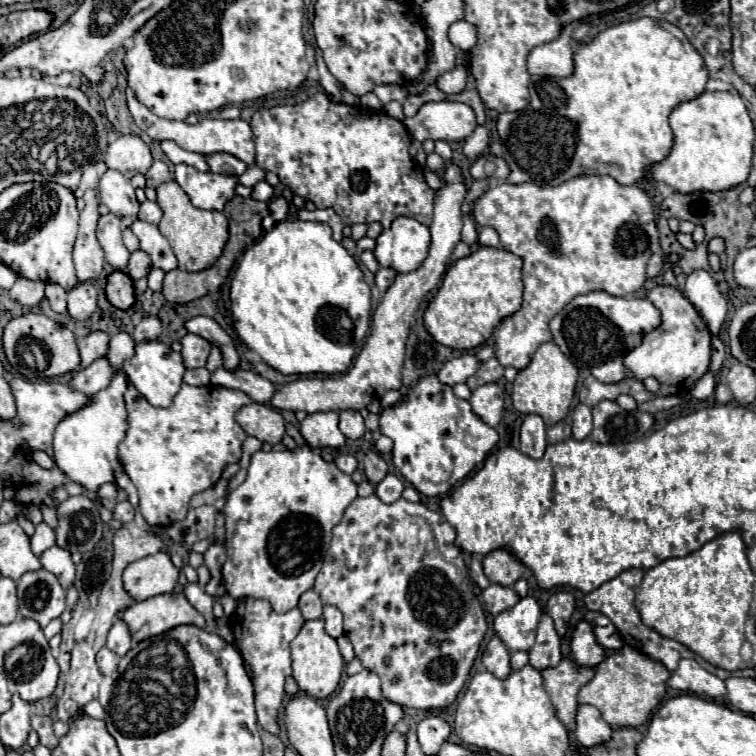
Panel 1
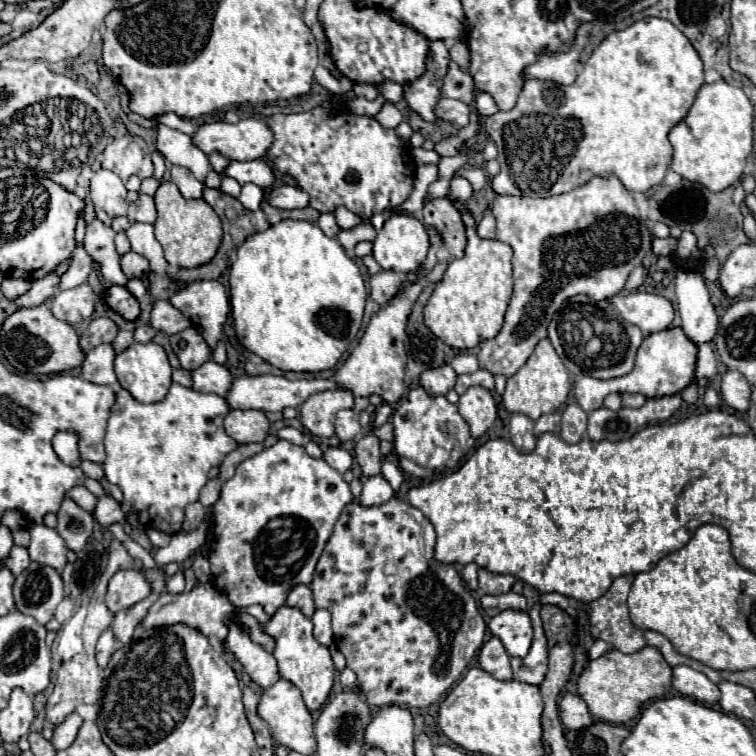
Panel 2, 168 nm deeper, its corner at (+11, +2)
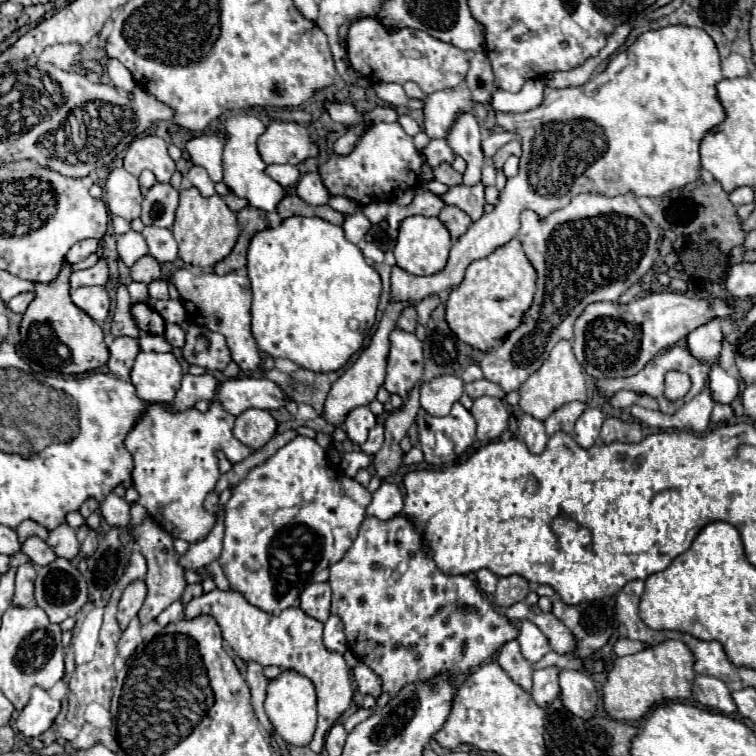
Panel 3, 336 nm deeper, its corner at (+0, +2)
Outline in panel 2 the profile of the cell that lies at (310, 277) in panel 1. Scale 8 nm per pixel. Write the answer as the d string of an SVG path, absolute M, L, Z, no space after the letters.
M285 219L279 224L269 226L265 232L251 234L239 248L237 248L237 258L229 270L229 286L231 286L231 308L233 308L233 322L235 322L235 334L239 342L253 354L261 356L265 362L281 368L281 370L293 370L293 372L321 372L333 368L343 352L349 348L349 344L355 340L361 322L363 322L363 310L367 302L367 292L365 284L361 278L361 272L357 264L345 254L343 246L335 240L323 234L323 230L315 222L305 222L305 220Z

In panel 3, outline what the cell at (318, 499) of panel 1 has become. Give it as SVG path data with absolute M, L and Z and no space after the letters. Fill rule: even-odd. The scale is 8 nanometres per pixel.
M296 436L284 448L280 448L264 464L254 466L248 476L232 488L232 496L226 504L226 534L224 548L218 558L230 588L242 592L242 596L256 608L280 614L290 606L298 606L300 592L312 582L326 582L328 568L336 564L352 546L358 534L358 526L366 516L366 504L370 502L370 492L360 486L354 478L326 464L324 448L318 446L312 438ZM300 506L298 514L284 526L274 526L274 512L280 508Z

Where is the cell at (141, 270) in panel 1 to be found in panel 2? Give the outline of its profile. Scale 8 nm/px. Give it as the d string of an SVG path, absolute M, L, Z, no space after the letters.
M127 252L125 256L121 256L121 268L127 278L145 280L149 276L149 262L137 252Z

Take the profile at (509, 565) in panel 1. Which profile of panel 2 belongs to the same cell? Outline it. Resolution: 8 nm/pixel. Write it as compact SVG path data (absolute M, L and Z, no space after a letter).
M479 568L479 588L483 590L483 594L499 596L499 594L509 592L513 584L515 584L515 576L493 574L493 572L487 572L487 570Z

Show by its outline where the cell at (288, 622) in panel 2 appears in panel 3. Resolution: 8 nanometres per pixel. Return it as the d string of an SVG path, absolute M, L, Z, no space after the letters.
M212 590L198 598L192 598L184 606L184 618L192 620L200 614L210 614L224 632L224 640L228 646L242 658L258 662L260 666L274 664L282 670L292 670L312 680L318 694L318 728L310 742L310 750L320 754L324 748L324 734L330 726L344 714L352 700L352 686L348 676L348 664L342 654L332 652L322 642L322 622L310 618L300 608L288 608L282 614L268 614L252 604L236 590Z

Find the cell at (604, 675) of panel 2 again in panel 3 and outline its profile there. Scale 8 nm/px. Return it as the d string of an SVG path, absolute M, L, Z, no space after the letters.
M666 640L652 648L646 648L632 656L614 658L606 670L606 682L602 684L604 710L622 722L640 720L652 704L660 700L684 700L692 690L692 652L680 640Z

